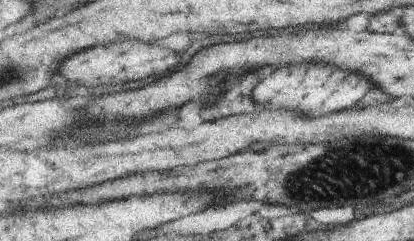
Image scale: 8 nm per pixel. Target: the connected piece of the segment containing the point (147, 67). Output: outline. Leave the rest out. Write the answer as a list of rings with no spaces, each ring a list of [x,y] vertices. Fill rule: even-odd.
[[[128,39],[128,41],[117,42],[86,48],[84,51],[76,53],[70,57],[60,68],[58,75],[74,85],[84,85],[98,87],[98,85],[116,85],[124,81],[138,81],[138,79],[148,79],[158,73],[172,71],[176,65],[180,65],[180,53],[168,49],[168,47],[156,47],[152,43],[144,43]],[[172,67],[172,69],[170,69]]]

